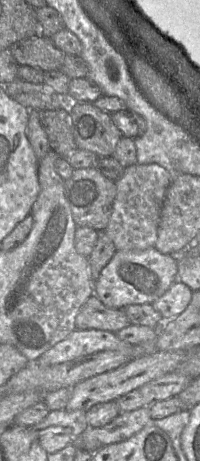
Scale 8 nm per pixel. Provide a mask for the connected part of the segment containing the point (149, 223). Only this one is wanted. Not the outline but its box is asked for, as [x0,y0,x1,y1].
[103,164,173,251]

